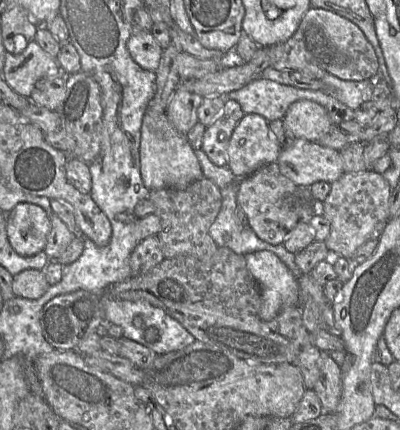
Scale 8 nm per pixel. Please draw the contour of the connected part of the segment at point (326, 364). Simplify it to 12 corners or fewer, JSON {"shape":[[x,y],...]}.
{"shape":[[328,352],[314,391],[322,413],[335,413],[342,394],[341,367]]}

